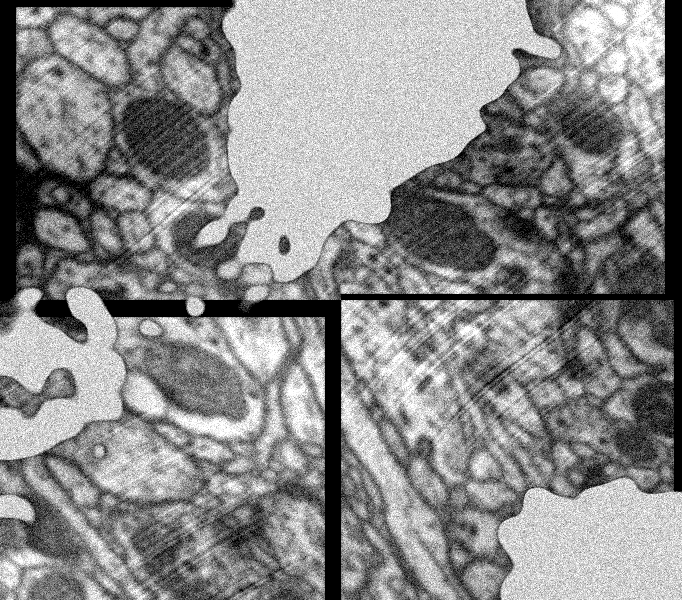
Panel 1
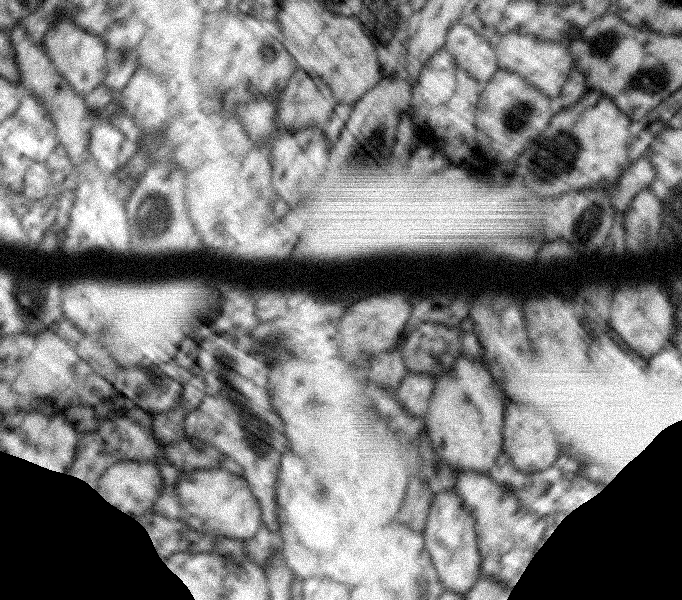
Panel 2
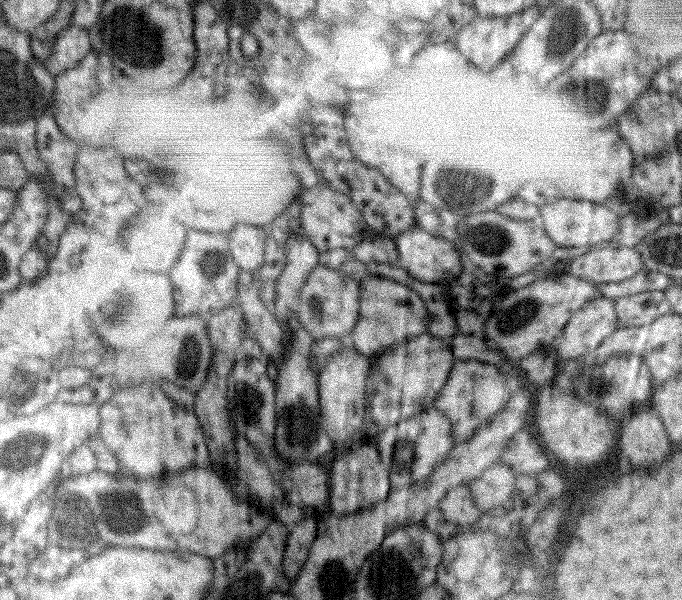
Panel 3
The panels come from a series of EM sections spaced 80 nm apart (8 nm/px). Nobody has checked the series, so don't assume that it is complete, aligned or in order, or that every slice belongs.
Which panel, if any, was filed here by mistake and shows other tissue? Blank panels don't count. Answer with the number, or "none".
1

